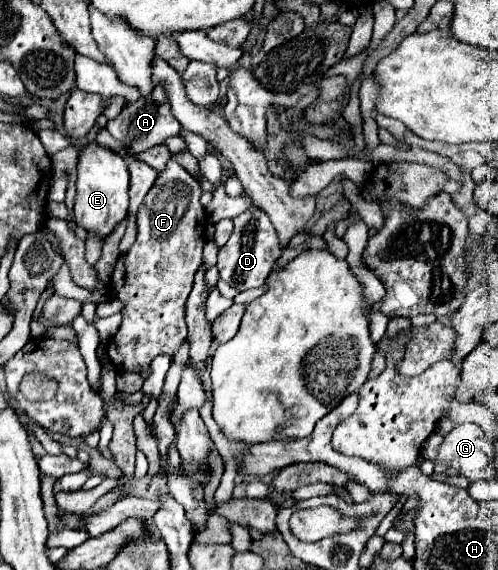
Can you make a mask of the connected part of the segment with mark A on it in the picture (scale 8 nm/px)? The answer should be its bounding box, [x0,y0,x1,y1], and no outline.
[107,86,181,154]

